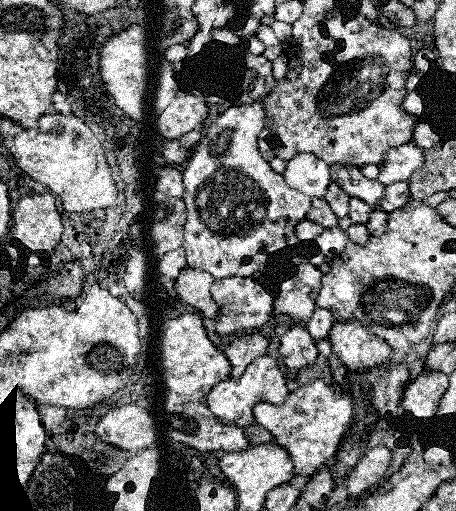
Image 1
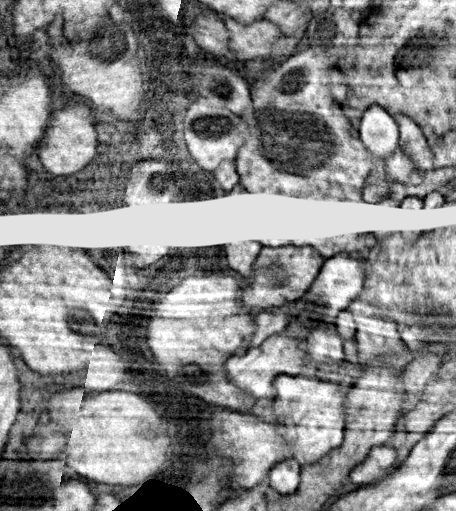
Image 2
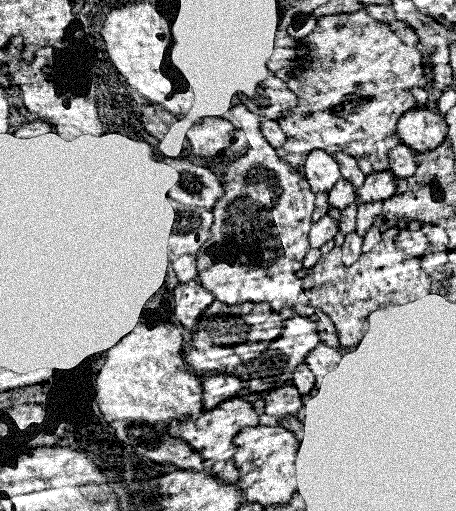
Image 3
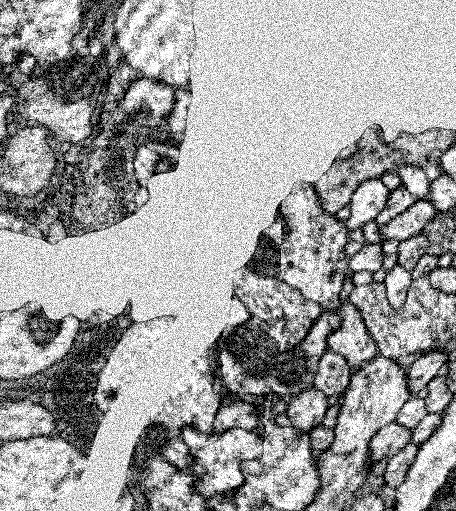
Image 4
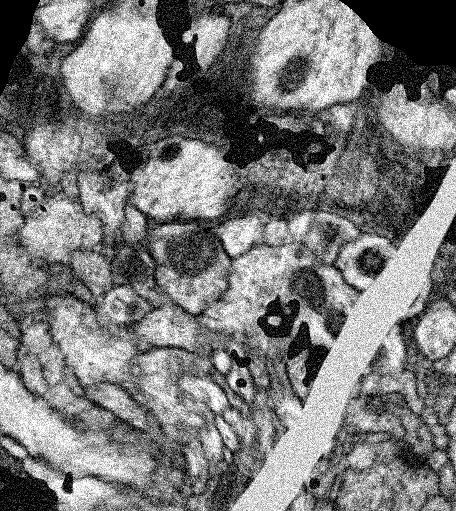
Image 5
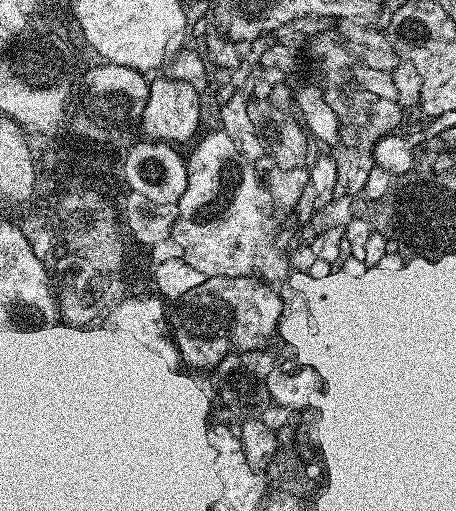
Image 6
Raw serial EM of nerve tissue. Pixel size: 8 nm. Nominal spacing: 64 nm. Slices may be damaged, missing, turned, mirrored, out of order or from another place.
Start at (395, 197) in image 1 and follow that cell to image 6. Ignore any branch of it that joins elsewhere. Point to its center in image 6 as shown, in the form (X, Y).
(357, 233)

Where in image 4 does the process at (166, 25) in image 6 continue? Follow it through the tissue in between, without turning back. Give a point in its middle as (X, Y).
(175, 32)

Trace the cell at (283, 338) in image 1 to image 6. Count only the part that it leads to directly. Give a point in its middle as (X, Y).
(259, 446)

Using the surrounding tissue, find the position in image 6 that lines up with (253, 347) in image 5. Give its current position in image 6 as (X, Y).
(296, 242)

